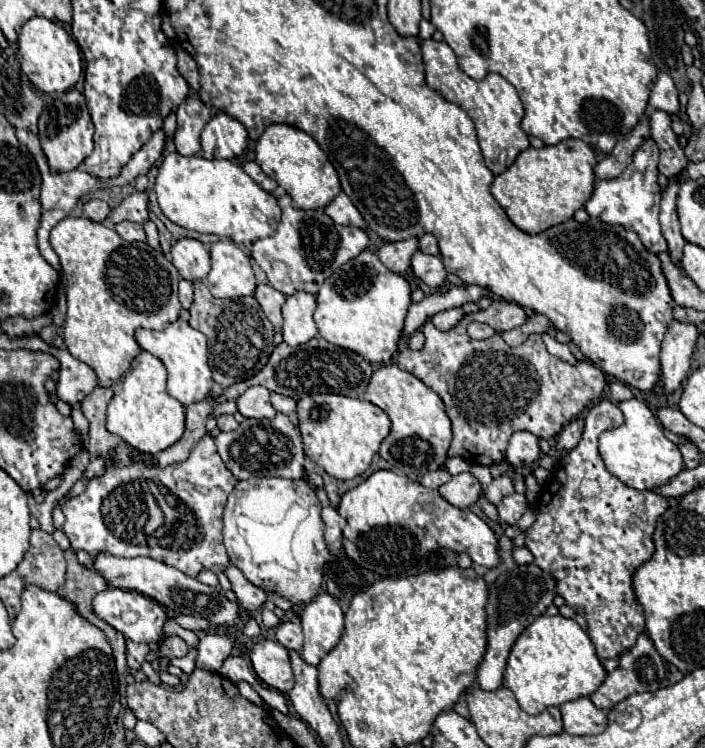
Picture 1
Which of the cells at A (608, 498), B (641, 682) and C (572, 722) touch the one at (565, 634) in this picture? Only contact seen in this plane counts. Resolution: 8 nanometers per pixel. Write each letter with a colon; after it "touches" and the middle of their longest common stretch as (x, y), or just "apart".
A: touches (593, 646)
B: touches (600, 685)
C: touches (574, 699)

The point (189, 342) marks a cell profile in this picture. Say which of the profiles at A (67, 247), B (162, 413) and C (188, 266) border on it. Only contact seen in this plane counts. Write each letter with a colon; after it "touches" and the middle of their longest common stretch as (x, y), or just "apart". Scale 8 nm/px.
A: touches (149, 328)
B: touches (166, 376)
C: apart

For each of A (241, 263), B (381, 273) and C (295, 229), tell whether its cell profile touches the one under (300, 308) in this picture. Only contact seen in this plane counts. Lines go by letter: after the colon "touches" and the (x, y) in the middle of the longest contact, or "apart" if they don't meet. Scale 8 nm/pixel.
A: apart
B: touches (313, 314)
C: touches (302, 290)

